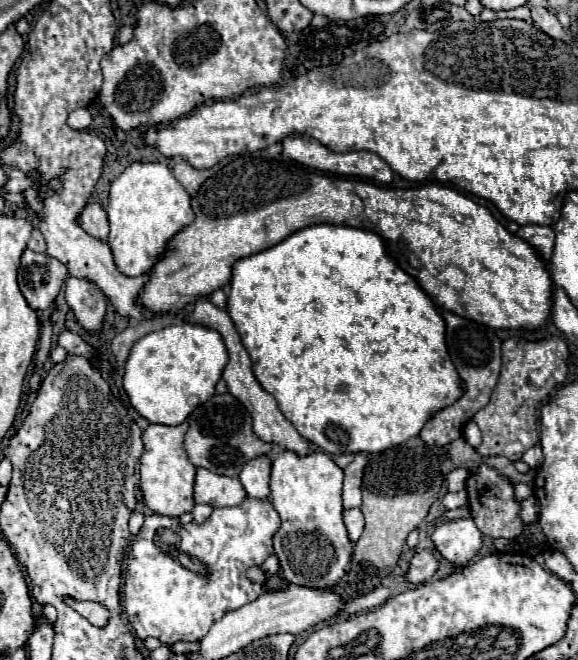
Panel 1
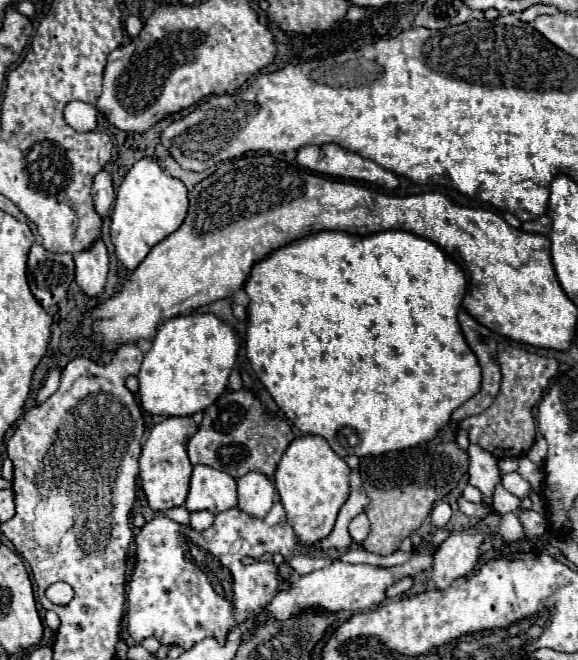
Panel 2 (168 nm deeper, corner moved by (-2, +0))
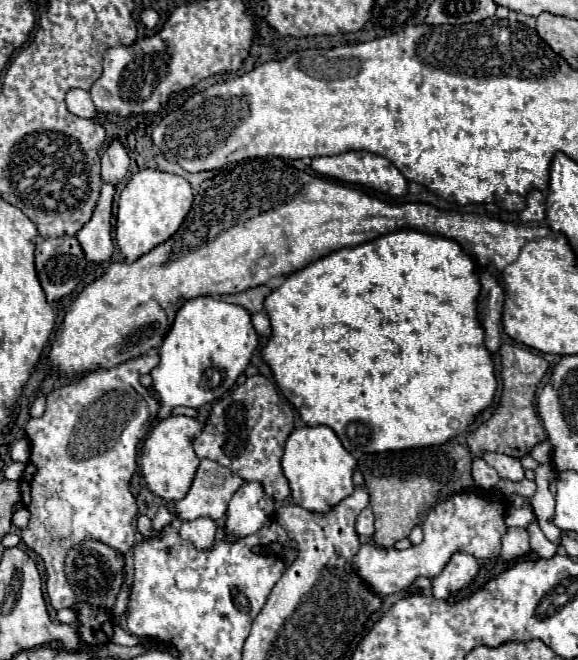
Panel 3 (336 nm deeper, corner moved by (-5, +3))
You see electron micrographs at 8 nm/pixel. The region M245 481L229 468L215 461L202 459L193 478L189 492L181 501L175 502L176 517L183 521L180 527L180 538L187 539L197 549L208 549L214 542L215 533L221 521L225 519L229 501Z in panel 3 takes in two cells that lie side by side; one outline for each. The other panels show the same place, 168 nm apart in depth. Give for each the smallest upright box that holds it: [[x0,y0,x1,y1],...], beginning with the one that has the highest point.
[[175,459,245,523],[179,517,219,549]]

